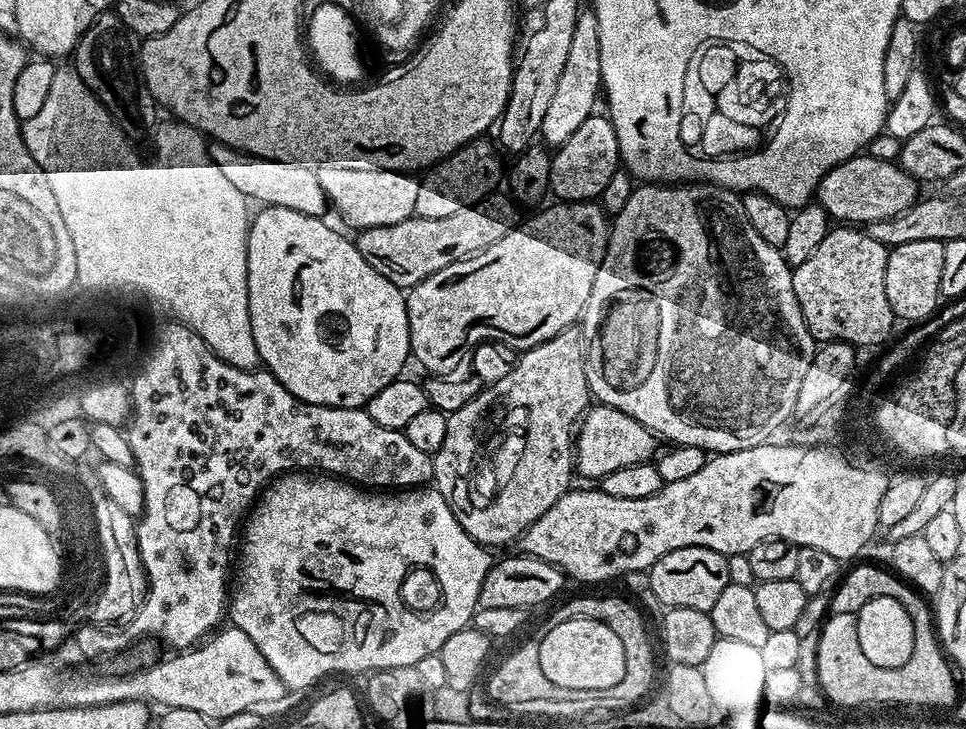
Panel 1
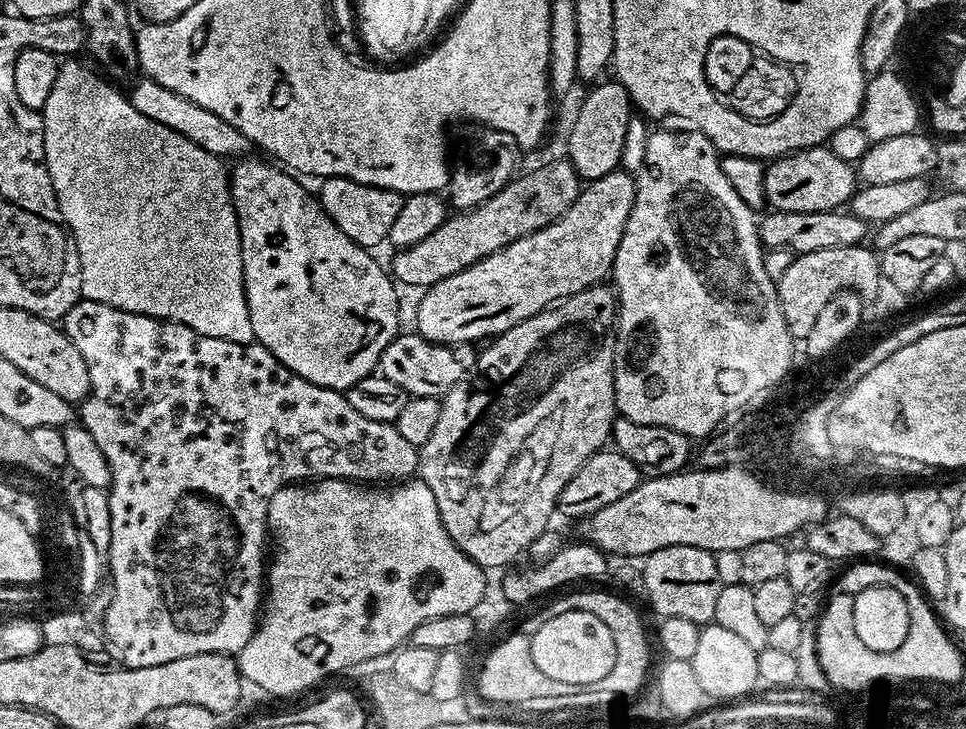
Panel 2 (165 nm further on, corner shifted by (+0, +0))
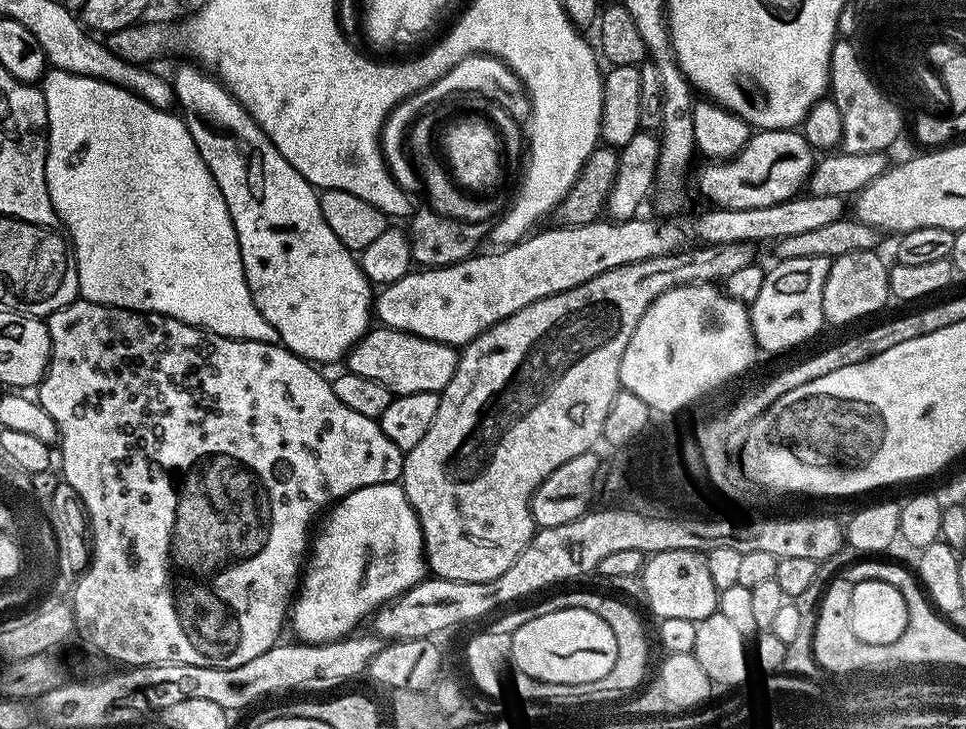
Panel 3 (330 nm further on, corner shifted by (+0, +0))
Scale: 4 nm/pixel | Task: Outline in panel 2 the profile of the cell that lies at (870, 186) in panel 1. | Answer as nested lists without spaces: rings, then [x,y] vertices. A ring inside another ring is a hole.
[[[826,146],[803,148],[789,156],[777,156],[764,170],[764,199],[769,209],[778,212],[835,212],[847,205],[857,187],[857,169],[838,158],[838,154],[834,154]]]

